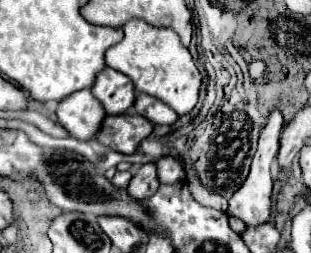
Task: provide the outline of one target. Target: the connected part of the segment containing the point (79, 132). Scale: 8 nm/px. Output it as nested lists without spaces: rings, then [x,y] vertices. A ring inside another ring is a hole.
[[[89,89],[75,91],[59,103],[59,123],[69,131],[71,137],[81,141],[93,141],[99,123],[105,119],[103,105],[93,97]]]

